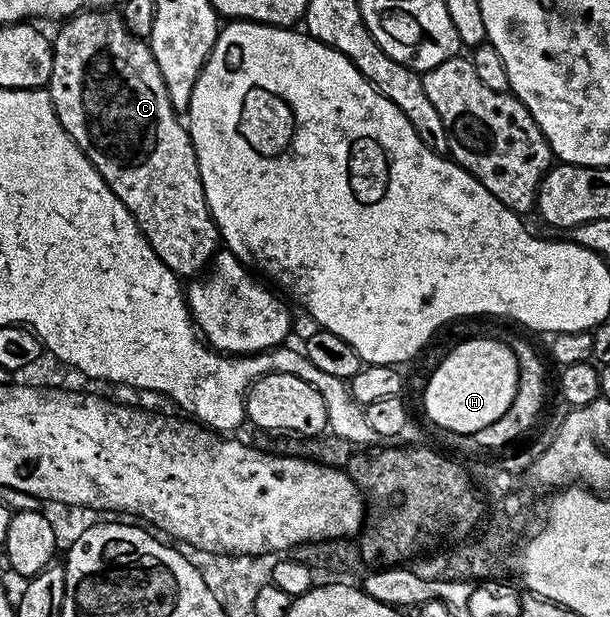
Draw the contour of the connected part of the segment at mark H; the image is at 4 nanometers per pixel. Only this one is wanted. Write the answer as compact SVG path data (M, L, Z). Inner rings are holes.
M470 338L431 372L426 382L426 414L442 430L472 436L508 412L517 383L518 365L505 341Z

